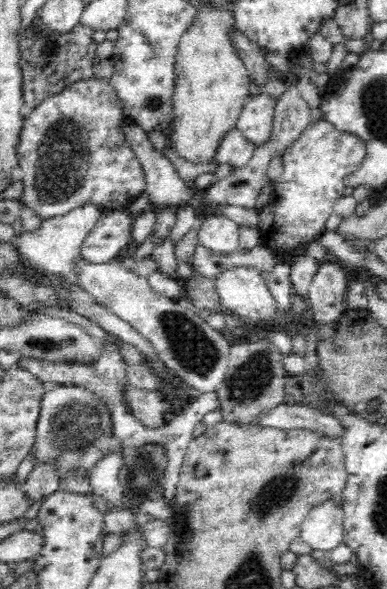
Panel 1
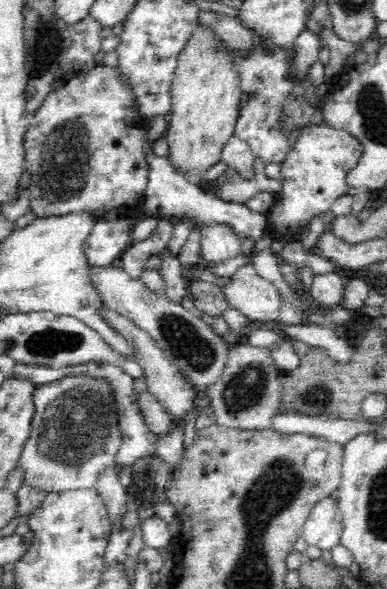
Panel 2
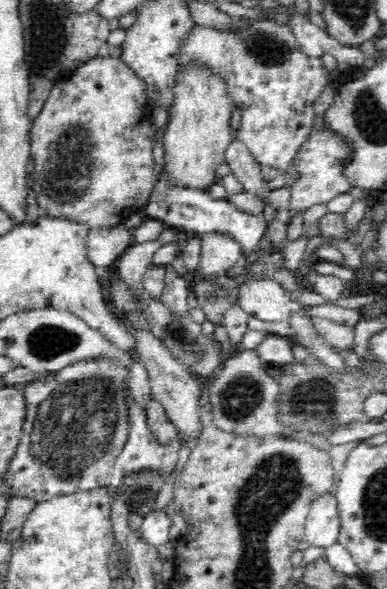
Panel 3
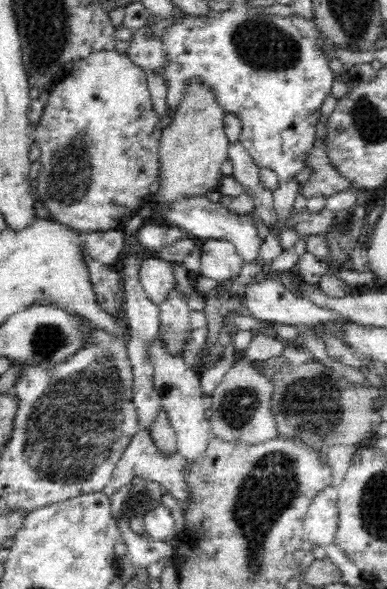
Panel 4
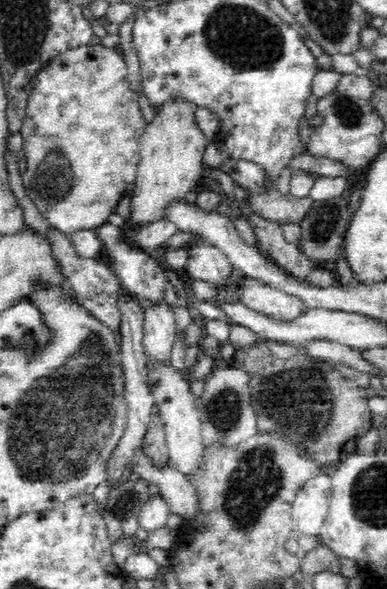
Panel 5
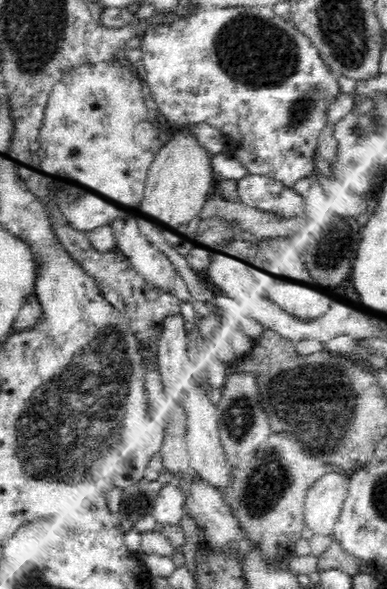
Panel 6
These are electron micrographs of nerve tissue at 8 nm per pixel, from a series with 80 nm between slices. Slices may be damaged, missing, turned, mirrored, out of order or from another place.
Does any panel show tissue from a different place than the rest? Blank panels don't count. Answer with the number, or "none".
none

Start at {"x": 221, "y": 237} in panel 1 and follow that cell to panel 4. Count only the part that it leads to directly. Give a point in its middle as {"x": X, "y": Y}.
{"x": 220, "y": 261}

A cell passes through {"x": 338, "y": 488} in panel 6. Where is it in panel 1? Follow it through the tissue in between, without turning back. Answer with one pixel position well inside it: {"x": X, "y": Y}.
{"x": 323, "y": 529}

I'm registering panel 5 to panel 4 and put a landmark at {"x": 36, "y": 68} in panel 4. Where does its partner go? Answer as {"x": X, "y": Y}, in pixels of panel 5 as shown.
{"x": 15, "y": 67}

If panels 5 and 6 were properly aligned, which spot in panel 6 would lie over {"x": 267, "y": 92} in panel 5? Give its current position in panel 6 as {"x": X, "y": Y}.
{"x": 280, "y": 111}

